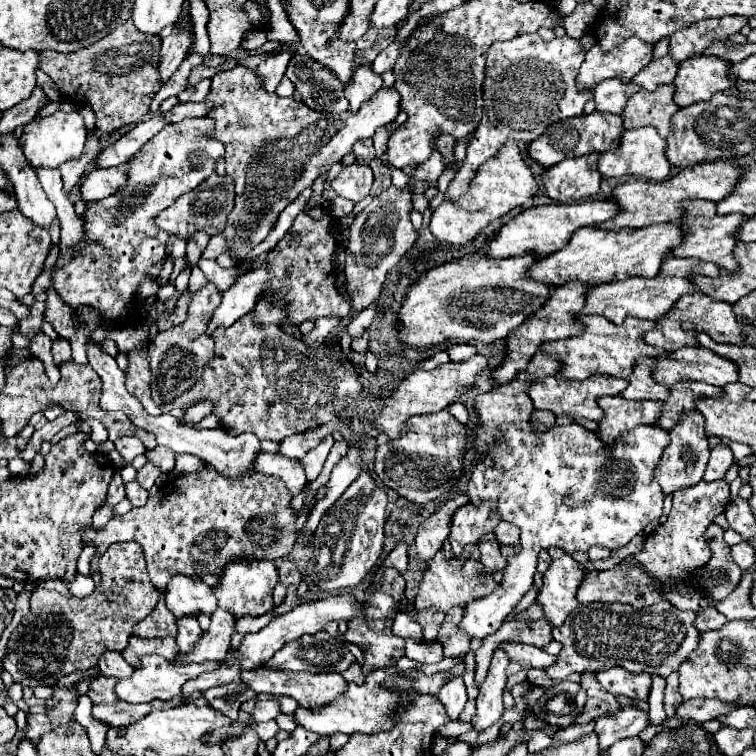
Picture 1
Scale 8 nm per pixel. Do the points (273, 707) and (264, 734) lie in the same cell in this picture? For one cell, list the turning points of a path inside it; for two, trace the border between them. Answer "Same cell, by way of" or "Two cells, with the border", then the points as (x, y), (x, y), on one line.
Two cells, with the border (254, 724), (259, 722), (268, 722), (269, 720), (275, 719)

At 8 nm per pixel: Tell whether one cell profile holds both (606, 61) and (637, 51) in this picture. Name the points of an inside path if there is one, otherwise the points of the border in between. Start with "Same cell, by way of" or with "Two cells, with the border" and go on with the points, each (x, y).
Same cell, by way of (624, 64)

